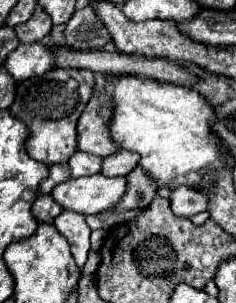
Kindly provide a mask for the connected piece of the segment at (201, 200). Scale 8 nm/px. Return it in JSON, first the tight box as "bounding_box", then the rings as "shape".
{"bounding_box":[170,187,210,219],"shape":[[[180,187],[174,193],[170,193],[172,211],[186,219],[192,219],[194,215],[198,215],[202,211],[208,211],[208,201],[210,201],[210,197],[206,193],[200,193],[190,187]]]}

